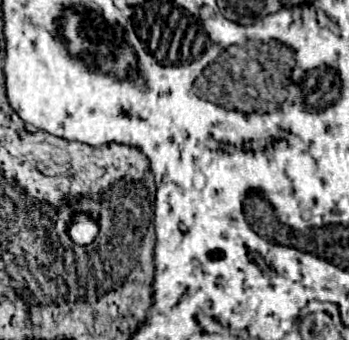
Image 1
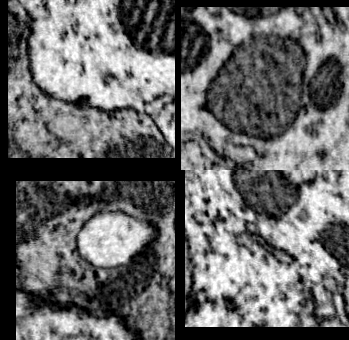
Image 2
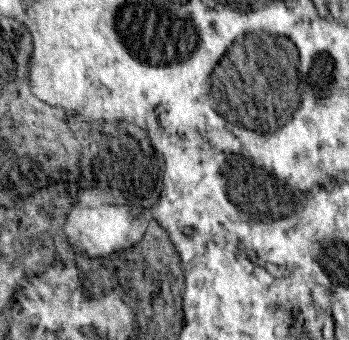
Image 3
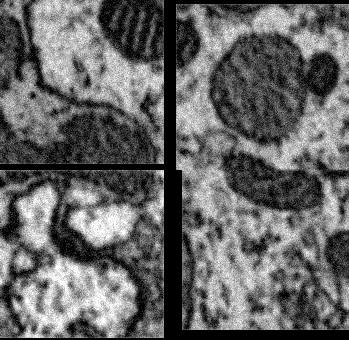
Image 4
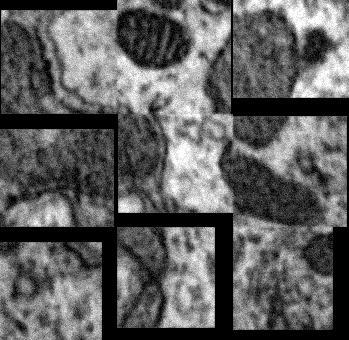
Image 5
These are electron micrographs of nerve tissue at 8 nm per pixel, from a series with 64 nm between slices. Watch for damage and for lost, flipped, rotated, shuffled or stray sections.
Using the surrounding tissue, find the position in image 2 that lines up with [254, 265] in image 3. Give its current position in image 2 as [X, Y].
[262, 250]

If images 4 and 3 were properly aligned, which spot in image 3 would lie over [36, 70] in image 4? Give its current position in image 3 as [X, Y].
[47, 76]

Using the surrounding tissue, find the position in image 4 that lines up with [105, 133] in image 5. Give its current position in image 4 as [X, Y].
[99, 118]

